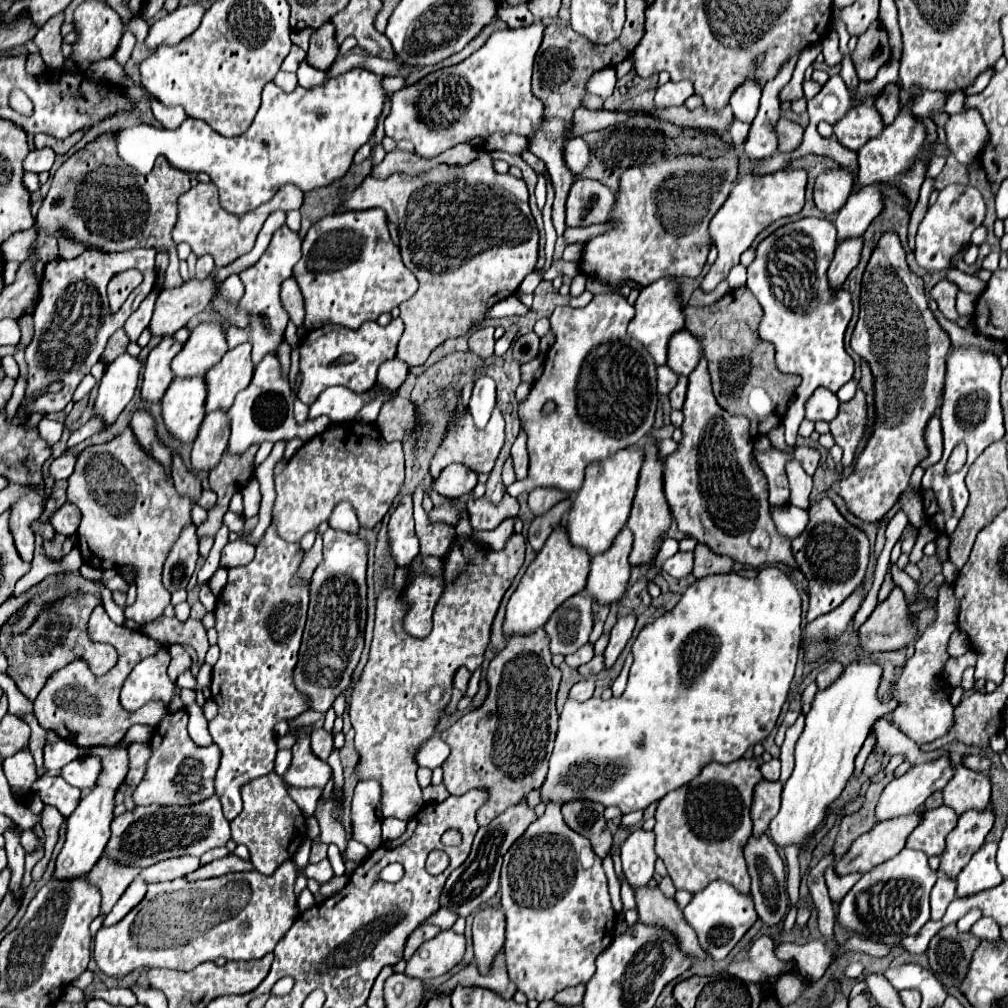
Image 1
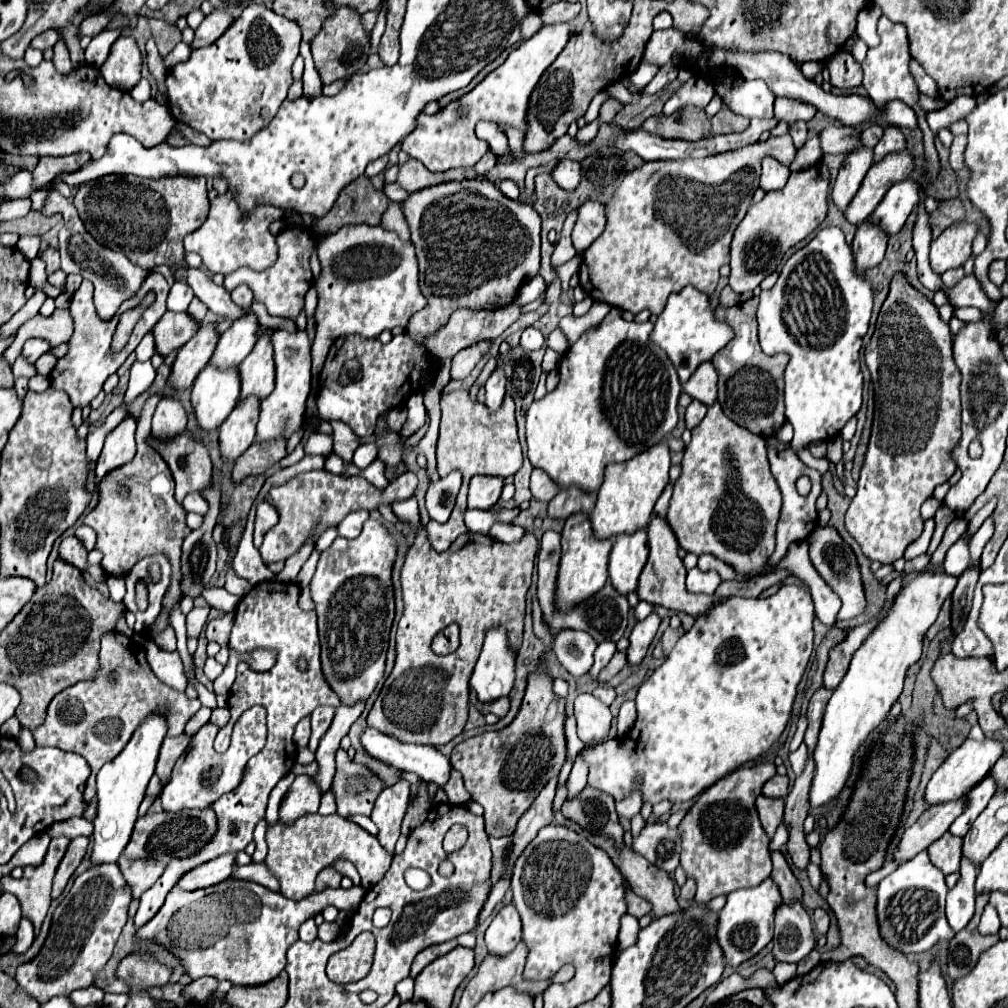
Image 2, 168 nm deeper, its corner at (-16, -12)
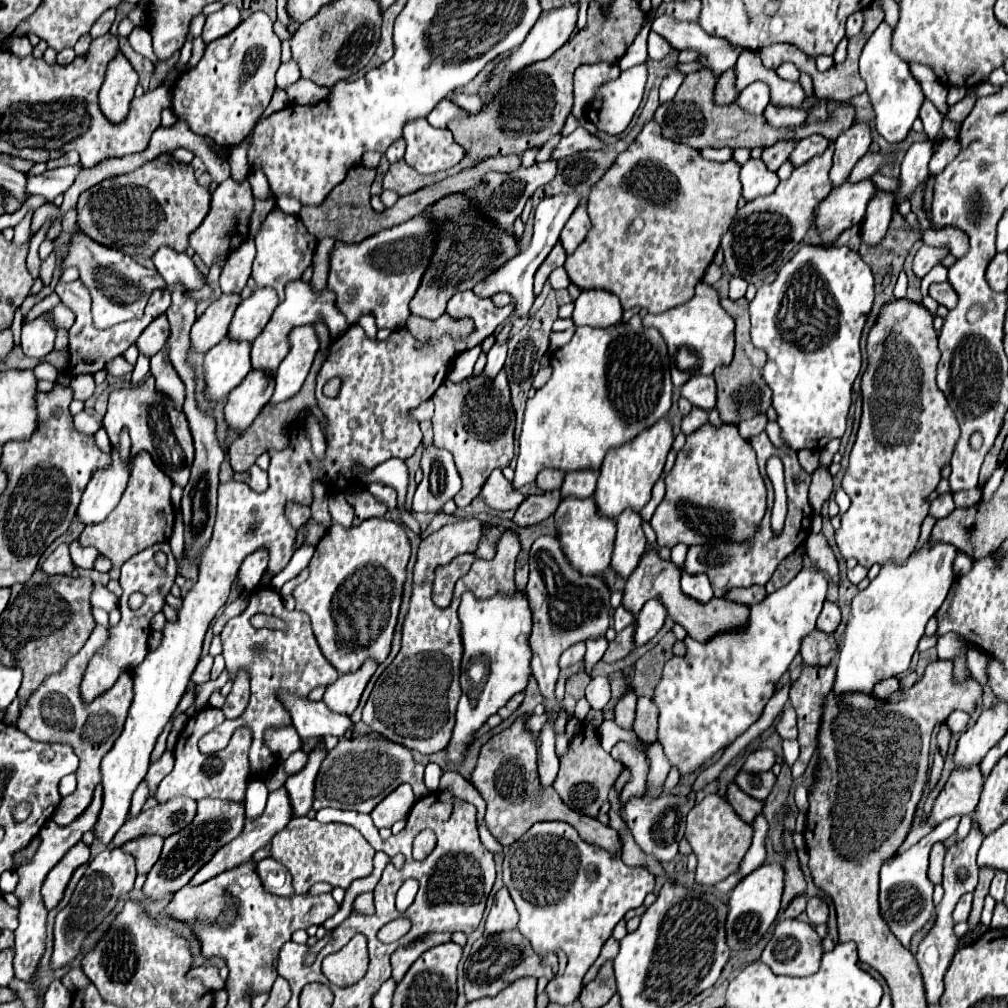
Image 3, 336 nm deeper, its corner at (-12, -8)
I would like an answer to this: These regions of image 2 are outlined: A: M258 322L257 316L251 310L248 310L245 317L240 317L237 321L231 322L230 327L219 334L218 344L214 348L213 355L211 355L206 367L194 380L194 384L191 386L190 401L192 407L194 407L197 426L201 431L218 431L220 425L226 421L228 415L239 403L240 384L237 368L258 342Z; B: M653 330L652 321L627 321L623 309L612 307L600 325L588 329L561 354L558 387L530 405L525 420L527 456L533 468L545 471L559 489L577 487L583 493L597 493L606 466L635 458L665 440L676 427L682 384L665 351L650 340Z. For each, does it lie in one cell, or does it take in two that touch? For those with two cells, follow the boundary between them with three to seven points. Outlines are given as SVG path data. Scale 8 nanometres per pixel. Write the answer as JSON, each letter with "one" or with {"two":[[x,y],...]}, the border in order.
{"A":{"two":[[208,364],[220,369],[236,369]]},"B":"one"}

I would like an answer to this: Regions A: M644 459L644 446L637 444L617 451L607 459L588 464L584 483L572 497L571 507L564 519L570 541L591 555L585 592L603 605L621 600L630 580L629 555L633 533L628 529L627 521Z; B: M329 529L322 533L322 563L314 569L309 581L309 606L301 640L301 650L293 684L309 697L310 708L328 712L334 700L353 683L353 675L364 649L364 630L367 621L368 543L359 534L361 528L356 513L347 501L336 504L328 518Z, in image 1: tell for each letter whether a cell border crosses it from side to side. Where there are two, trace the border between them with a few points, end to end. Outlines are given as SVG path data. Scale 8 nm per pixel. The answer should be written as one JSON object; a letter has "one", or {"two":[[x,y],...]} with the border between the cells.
{"A":{"two":[[626,526],[613,538],[613,541],[606,550],[591,556]]},"B":{"two":[[329,528],[332,527],[358,534]]}}

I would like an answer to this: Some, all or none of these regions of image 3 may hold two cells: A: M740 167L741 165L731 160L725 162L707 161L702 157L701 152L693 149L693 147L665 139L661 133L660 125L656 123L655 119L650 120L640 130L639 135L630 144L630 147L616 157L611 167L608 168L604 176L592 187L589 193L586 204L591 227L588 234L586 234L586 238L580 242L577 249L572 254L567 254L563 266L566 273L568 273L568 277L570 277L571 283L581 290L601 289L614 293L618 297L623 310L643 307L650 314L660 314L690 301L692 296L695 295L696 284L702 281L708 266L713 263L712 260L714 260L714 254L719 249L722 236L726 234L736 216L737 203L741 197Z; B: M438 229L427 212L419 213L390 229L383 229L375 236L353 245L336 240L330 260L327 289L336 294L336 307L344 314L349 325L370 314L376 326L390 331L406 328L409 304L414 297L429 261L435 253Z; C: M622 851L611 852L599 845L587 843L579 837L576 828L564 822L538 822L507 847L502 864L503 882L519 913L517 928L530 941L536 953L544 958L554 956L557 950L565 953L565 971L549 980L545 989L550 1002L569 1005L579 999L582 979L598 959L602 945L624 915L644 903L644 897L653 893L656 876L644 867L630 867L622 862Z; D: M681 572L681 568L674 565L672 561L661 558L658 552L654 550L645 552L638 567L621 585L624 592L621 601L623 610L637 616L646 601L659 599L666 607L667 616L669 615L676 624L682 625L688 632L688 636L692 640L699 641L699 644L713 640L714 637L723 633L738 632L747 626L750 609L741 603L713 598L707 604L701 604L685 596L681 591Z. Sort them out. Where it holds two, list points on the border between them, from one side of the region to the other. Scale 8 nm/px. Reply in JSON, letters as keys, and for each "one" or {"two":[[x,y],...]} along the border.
{"A":"one","B":"one","C":"one","D":"one"}

